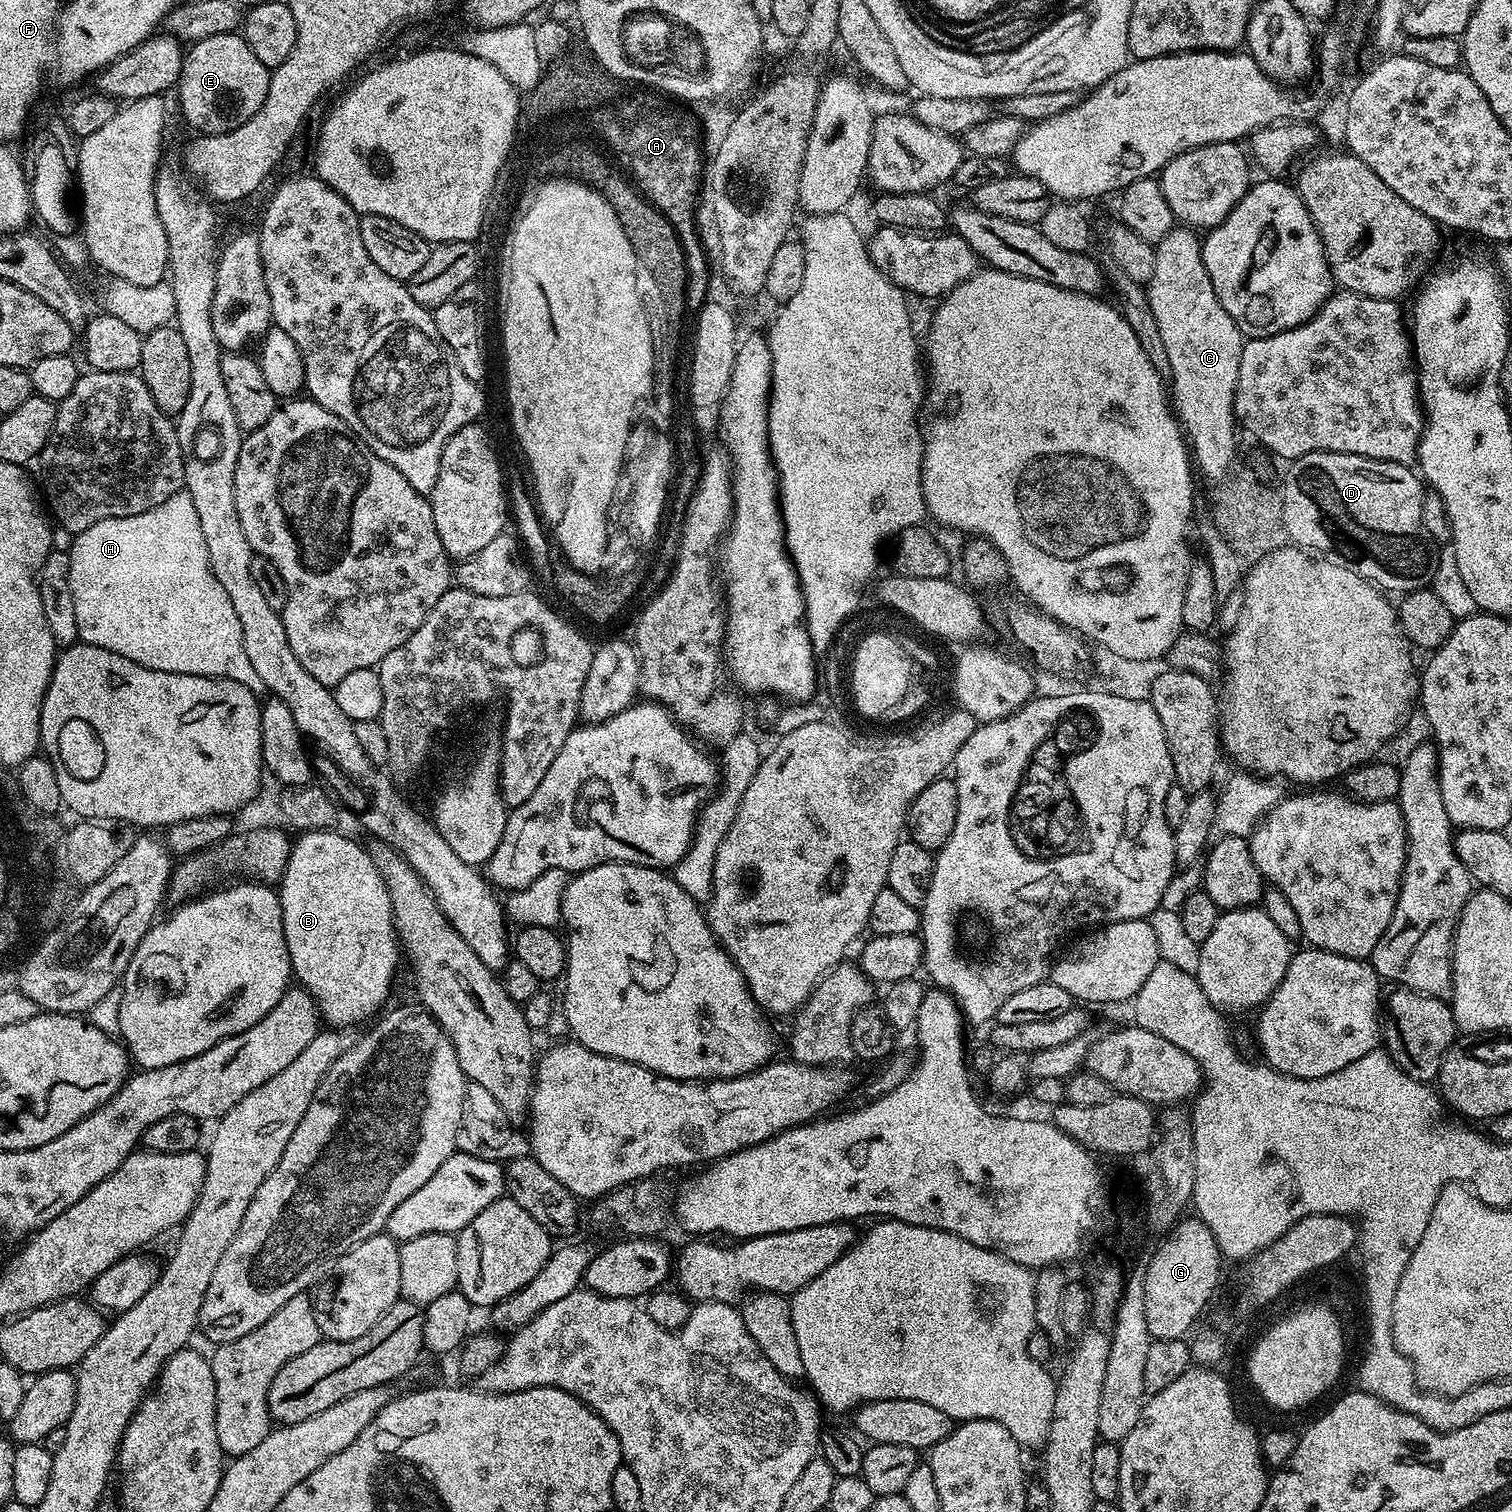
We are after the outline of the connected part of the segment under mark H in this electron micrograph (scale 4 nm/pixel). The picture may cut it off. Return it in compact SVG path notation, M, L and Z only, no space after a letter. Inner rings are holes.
M186 490L175 492L173 496L166 498L166 502L154 506L154 510L94 522L94 526L75 533L73 546L67 554L70 594L74 598L74 614L78 617L78 634L83 643L98 646L102 650L110 650L114 654L122 654L122 658L130 658L130 662L138 662L138 666L146 666L150 670L177 672L191 676L215 676L246 686L246 690L250 690L258 698L265 695L266 689L262 678L254 674L254 666L250 666L250 658L246 658L246 646L242 646L242 622L238 622L238 614L234 614L234 606L230 606L230 597L226 594L226 590L222 590L218 578L214 578L214 574L208 568L208 555L206 554L206 542L202 538L202 525L198 523L194 502L190 502L190 494Z

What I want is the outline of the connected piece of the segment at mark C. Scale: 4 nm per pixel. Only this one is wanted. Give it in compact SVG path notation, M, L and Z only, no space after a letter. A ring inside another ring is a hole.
M1173 226L1166 238L1162 238L1154 247L1154 272L1146 281L1146 291L1150 310L1154 312L1154 319L1158 324L1159 333L1162 334L1163 345L1166 346L1173 371L1170 404L1186 433L1195 463L1196 460L1200 463L1200 468L1209 476L1209 481L1217 481L1230 471L1233 467L1232 459L1236 456L1236 383L1246 337L1238 330L1234 318L1230 318L1230 314L1222 310L1222 302L1218 302L1214 294L1214 286L1210 282L1210 274L1206 274L1202 258L1202 240L1193 229L1187 226Z

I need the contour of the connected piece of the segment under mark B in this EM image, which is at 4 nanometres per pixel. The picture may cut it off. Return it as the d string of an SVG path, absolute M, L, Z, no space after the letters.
M340 830L305 832L297 835L292 844L292 853L288 856L288 865L284 875L278 881L278 895L282 906L282 922L293 977L298 981L299 987L305 988L312 996L321 1021L336 1030L348 1028L351 1024L360 1024L363 1020L371 1021L385 1007L383 1004L387 1002L388 991L392 988L392 975L396 972L396 952L398 956L398 937L396 925L392 923L392 907L390 906L390 894L386 890L386 882L382 882L382 874L378 874L378 866L374 866L367 847L363 843L359 844L358 841L351 840L348 836L343 836Z

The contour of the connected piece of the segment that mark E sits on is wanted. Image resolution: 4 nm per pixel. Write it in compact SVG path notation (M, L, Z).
M227 32L218 34L214 38L197 40L187 49L182 66L178 85L180 112L190 127L197 128L195 130L197 133L206 136L221 136L230 130L238 130L238 126L242 126L247 120L254 118L254 114L258 114L262 102L266 102L269 79L270 69L262 66L262 62L258 62L258 58L254 58L254 50L250 50L243 35Z

